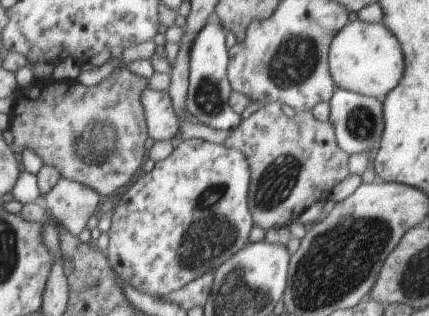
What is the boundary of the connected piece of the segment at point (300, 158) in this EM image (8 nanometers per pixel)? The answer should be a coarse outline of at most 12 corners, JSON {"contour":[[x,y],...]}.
{"contour":[[266,104],[223,146],[249,212],[287,227],[351,174],[333,126]]}

